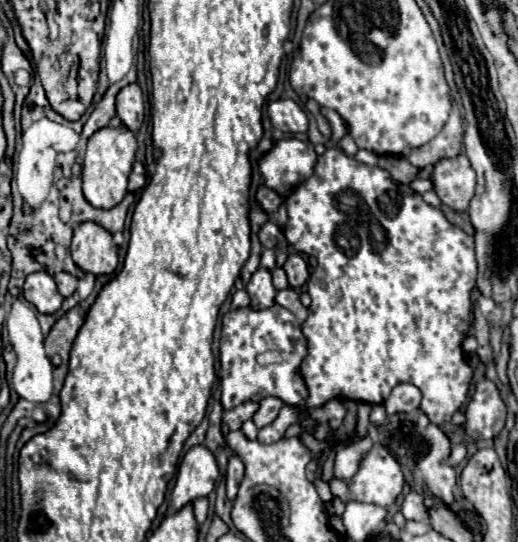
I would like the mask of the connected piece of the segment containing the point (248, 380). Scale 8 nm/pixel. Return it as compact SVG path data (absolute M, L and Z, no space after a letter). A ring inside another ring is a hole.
M277 302L269 308L255 310L251 306L231 310L221 320L221 402L225 410L233 406L263 398L277 396L283 404L293 408L305 408L307 386L299 374L299 366L307 356L307 340L301 332L297 318ZM277 350L281 356L279 364L259 364L257 354Z

